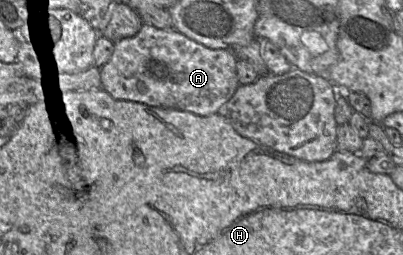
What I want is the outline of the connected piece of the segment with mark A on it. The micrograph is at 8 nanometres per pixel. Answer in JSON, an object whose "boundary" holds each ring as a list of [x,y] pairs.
{"boundary":[[[143,24],[142,28],[135,36],[121,39],[118,42],[114,42],[114,44],[115,44],[114,50],[111,58],[105,65],[100,67],[99,69],[101,74],[101,85],[102,85],[101,88],[107,91],[115,99],[144,103],[152,107],[189,111],[201,116],[208,116],[215,113],[221,113],[224,104],[227,103],[232,98],[237,88],[240,86],[236,73],[236,64],[238,59],[233,51],[227,49],[208,48],[188,38],[187,36],[175,30],[174,28],[157,29],[151,25]]]}

